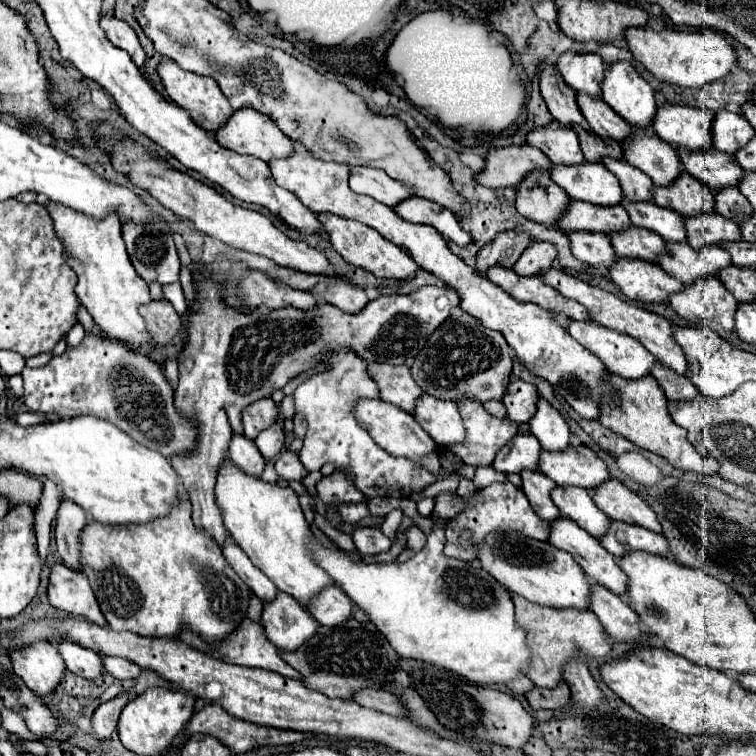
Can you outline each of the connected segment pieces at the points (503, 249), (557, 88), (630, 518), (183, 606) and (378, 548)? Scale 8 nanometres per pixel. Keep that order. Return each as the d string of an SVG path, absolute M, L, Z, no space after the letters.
M515 231L499 233L493 243L485 245L477 253L475 273L485 275L487 269L491 269L495 265L511 269L515 265L515 261L521 257L525 247L529 247L529 235L527 233L517 233L517 235L515 235Z
M543 65L539 75L541 75L541 81L539 81L541 95L545 97L545 103L549 107L549 113L553 115L553 119L563 127L579 125L581 129L591 131L589 123L585 121L585 117L579 111L573 89L569 89L565 85L565 81L559 77L559 73L555 73L555 69L551 69L549 65Z
M609 479L605 481L605 485L595 489L595 503L613 521L631 523L661 533L661 523L657 521L653 509L649 509L645 501L641 501L633 491L629 491L617 479Z
M183 497L167 517L145 525L109 527L95 521L87 523L81 533L81 573L89 577L101 611L113 631L133 631L157 639L179 639L181 631L189 631L211 645L229 637L247 617L251 589L225 561L221 547L207 533L195 529L191 505Z
M361 527L353 531L353 543L361 555L377 555L391 549L391 541L381 533L381 529Z

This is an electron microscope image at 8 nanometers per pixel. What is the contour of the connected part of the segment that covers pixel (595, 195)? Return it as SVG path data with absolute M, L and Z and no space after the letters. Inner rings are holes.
M583 163L583 165L573 165L573 167L555 165L551 179L575 201L587 201L599 207L615 207L615 205L621 205L623 201L621 185L617 177L613 177L613 173L609 173L609 169L605 169L605 165L601 163Z

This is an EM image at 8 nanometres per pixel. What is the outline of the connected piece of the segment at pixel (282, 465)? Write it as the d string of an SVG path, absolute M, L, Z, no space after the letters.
M285 451L285 453L281 453L281 455L277 457L277 461L275 461L275 471L277 471L277 475L279 475L281 479L285 479L285 481L301 481L301 479L307 475L307 471L305 471L305 467L301 465L299 457L297 457L295 453L289 453L289 451Z

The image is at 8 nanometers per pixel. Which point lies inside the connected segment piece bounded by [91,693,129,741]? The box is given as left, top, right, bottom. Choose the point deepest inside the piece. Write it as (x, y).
(104, 720)

